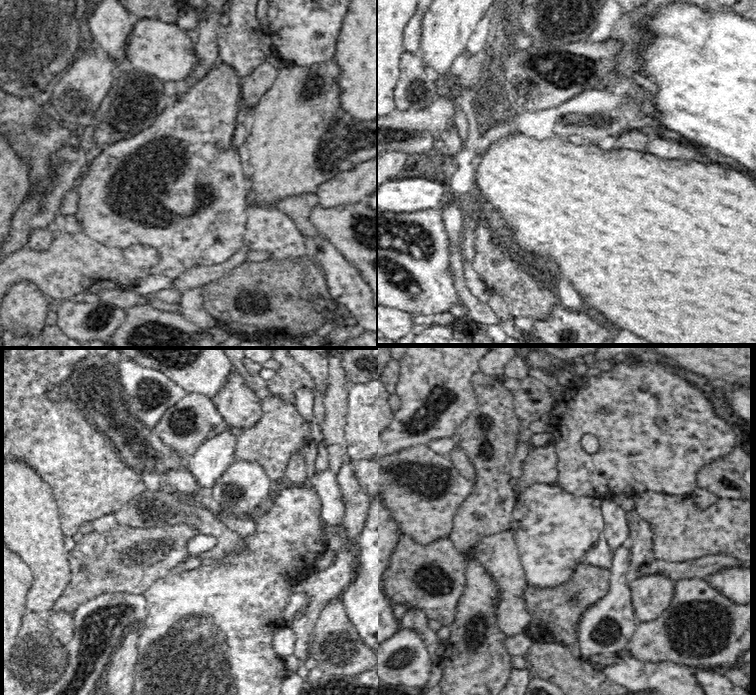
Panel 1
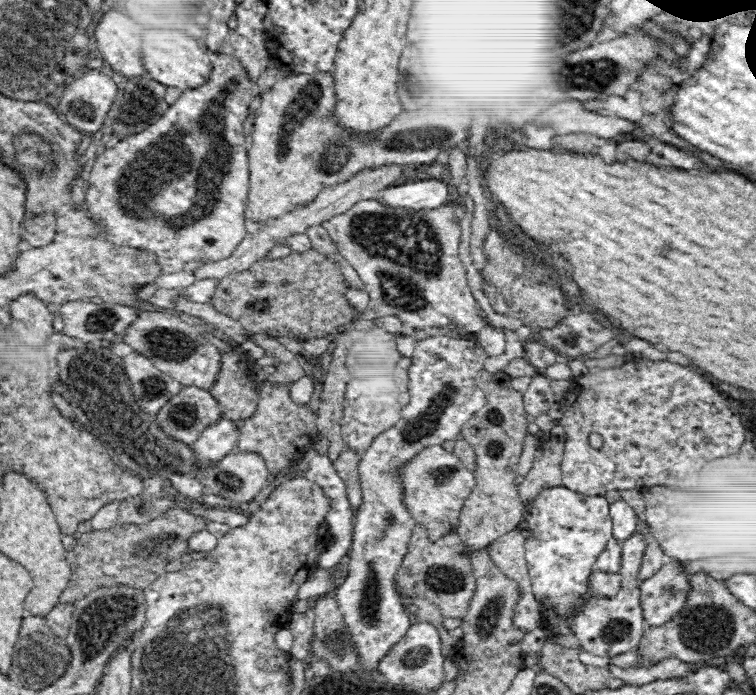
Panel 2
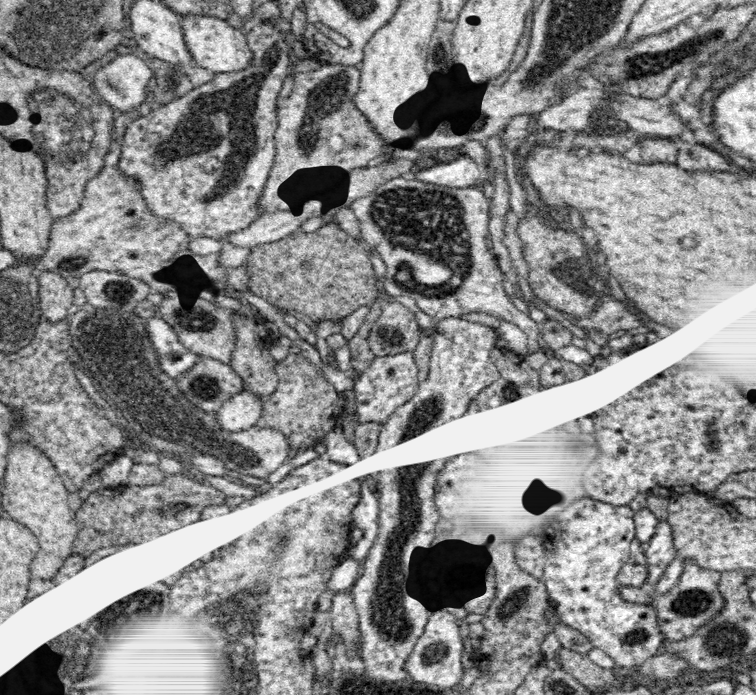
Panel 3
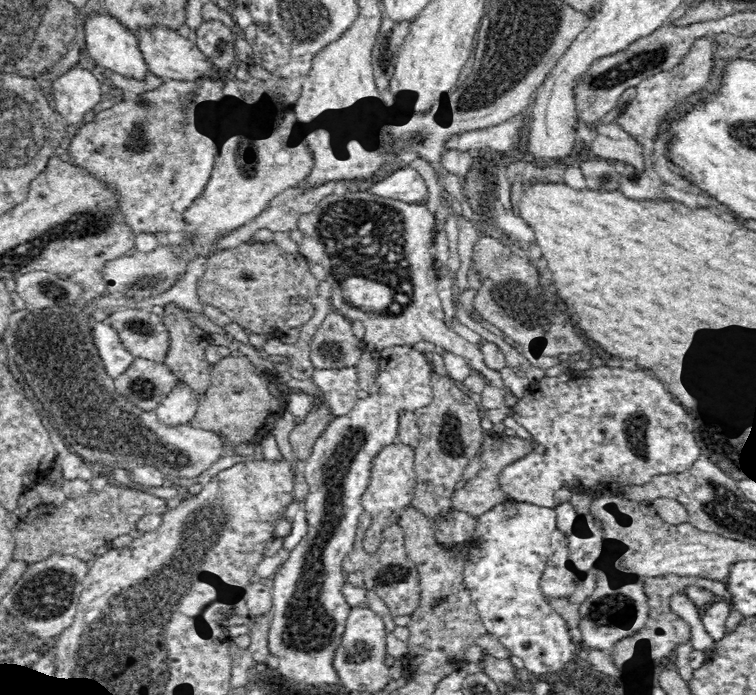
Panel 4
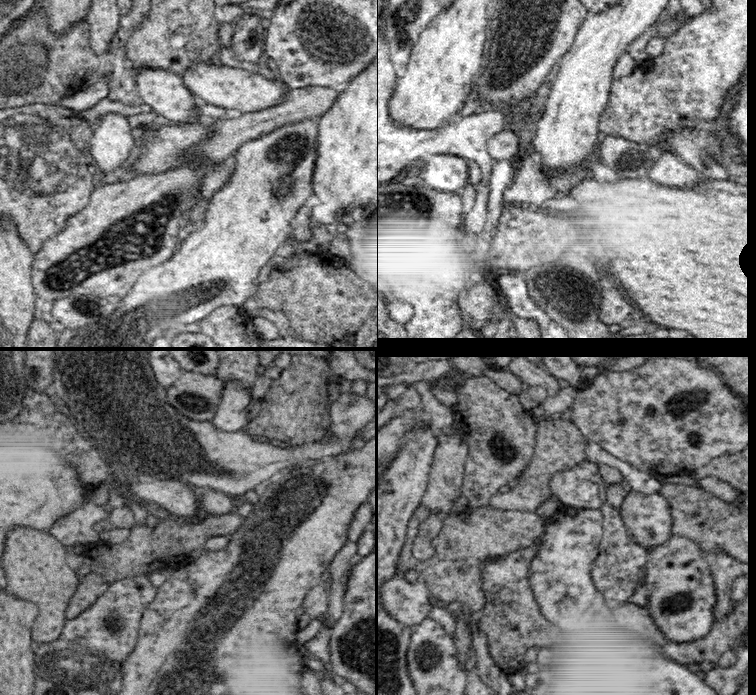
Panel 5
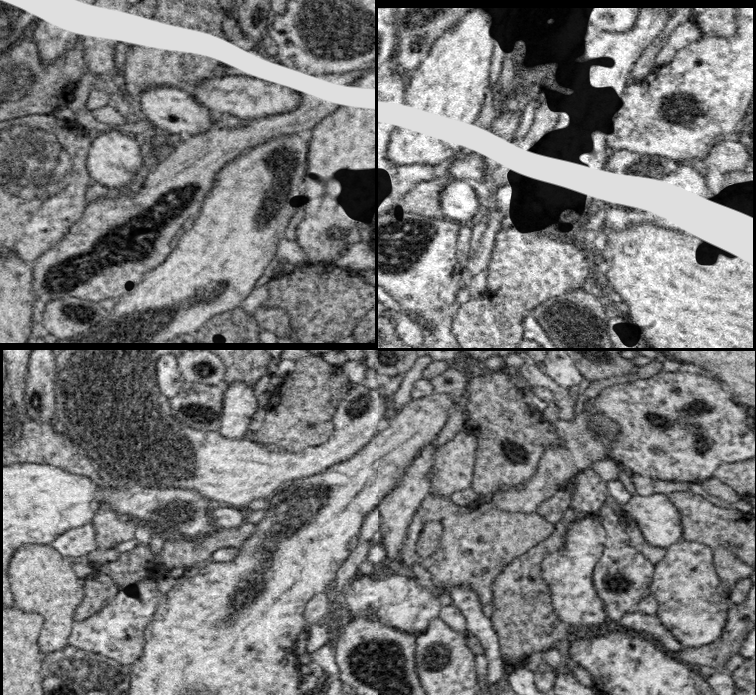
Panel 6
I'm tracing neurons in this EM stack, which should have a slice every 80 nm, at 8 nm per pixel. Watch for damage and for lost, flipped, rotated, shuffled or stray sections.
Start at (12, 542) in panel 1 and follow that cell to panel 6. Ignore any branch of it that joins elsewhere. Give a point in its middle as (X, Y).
(42, 580)

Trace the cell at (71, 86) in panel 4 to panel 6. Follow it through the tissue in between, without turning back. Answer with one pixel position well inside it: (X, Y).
(114, 159)

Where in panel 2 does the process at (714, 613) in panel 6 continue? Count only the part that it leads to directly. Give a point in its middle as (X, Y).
(662, 595)

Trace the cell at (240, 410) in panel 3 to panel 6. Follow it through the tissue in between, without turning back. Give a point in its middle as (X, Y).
(240, 403)

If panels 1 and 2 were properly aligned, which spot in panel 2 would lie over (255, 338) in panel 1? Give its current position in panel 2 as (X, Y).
(258, 340)

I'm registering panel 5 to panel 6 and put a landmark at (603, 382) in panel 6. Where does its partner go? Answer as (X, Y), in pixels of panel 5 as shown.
(601, 374)

